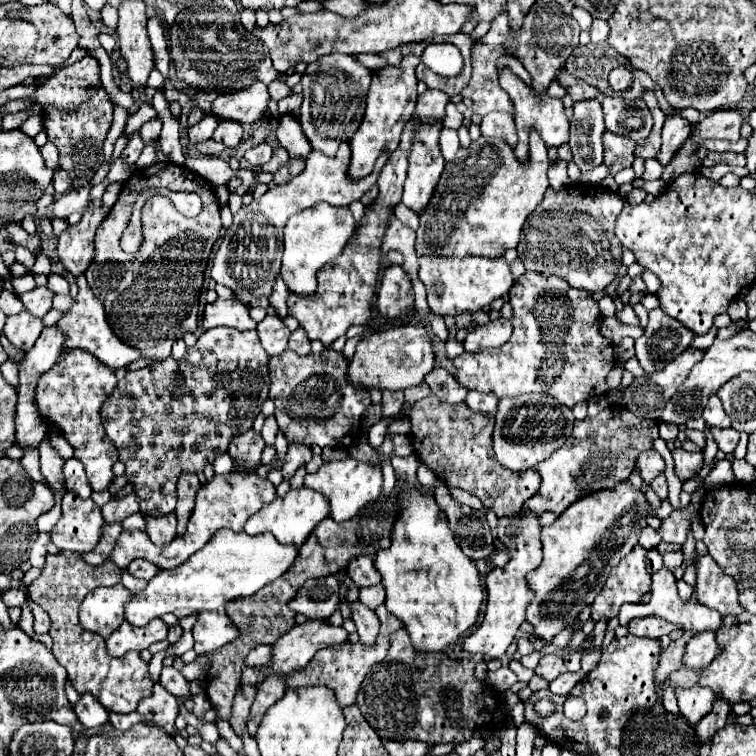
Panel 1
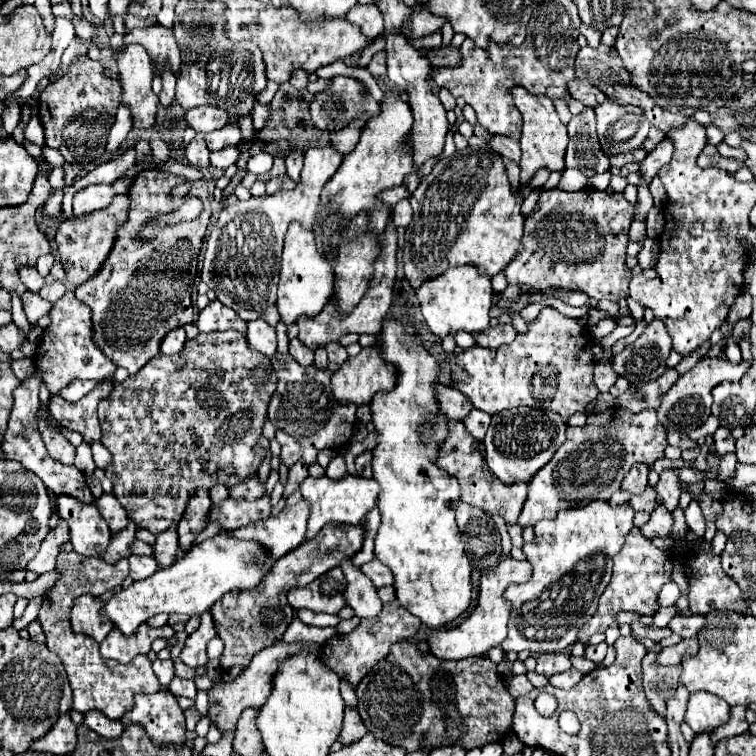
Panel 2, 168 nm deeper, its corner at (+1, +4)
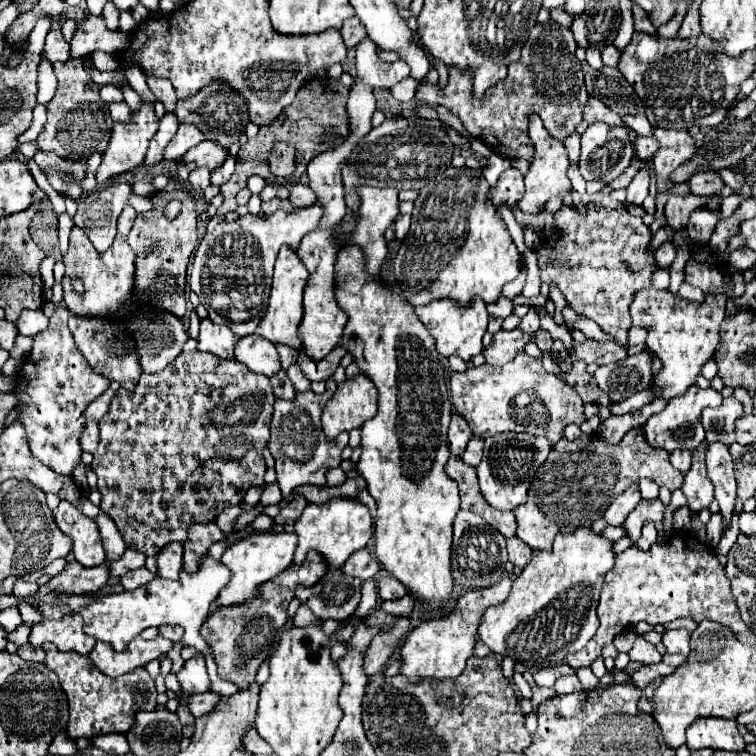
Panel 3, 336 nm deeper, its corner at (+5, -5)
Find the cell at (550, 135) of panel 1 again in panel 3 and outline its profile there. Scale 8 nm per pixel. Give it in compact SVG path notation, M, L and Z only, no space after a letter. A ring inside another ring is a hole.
M531 116L531 124L529 124L529 136L535 144L535 156L533 156L533 162L531 162L531 168L529 172L525 174L525 196L523 200L519 202L519 208L523 212L529 212L529 214L535 214L539 212L549 198L555 198L555 196L563 196L571 190L571 182L567 178L567 170L569 170L569 160L567 160L567 150L563 146L563 142L555 140L545 128L543 128L543 122L539 116Z

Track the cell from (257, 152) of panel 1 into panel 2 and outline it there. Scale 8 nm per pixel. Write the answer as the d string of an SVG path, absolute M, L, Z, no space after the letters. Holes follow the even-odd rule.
M259 151L257 155L253 155L253 157L247 161L247 169L249 169L251 173L257 173L257 175L267 173L267 171L271 169L271 165L273 165L273 155L267 153L267 151Z

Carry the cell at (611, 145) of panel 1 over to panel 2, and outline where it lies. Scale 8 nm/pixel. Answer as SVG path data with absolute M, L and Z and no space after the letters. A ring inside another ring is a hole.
M635 149L635 151L631 151L631 153L611 155L611 157L609 157L609 161L611 161L611 165L615 165L615 167L623 167L623 165L627 165L627 163L629 163L629 161L633 161L633 159L641 161L645 155L647 155L647 153L645 153L645 149ZM639 151L641 151L641 155L639 155Z

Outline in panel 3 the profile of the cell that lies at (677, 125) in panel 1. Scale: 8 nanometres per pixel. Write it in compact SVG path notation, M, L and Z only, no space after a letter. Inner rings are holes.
M643 166L643 170L639 170L633 182L627 186L627 202L641 206L647 194L649 194L649 168Z

